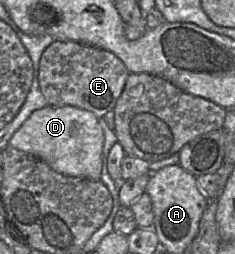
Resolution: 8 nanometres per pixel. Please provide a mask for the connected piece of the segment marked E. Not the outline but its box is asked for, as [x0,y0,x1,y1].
[37,41,129,118]

